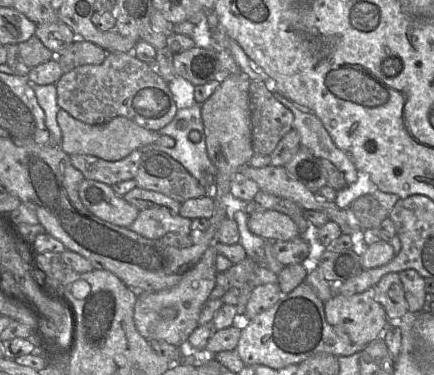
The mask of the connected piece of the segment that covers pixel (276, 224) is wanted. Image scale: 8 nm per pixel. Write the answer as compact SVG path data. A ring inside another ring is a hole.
M274 210L250 213L247 226L251 233L266 241L289 241L300 236L294 221L289 216Z

